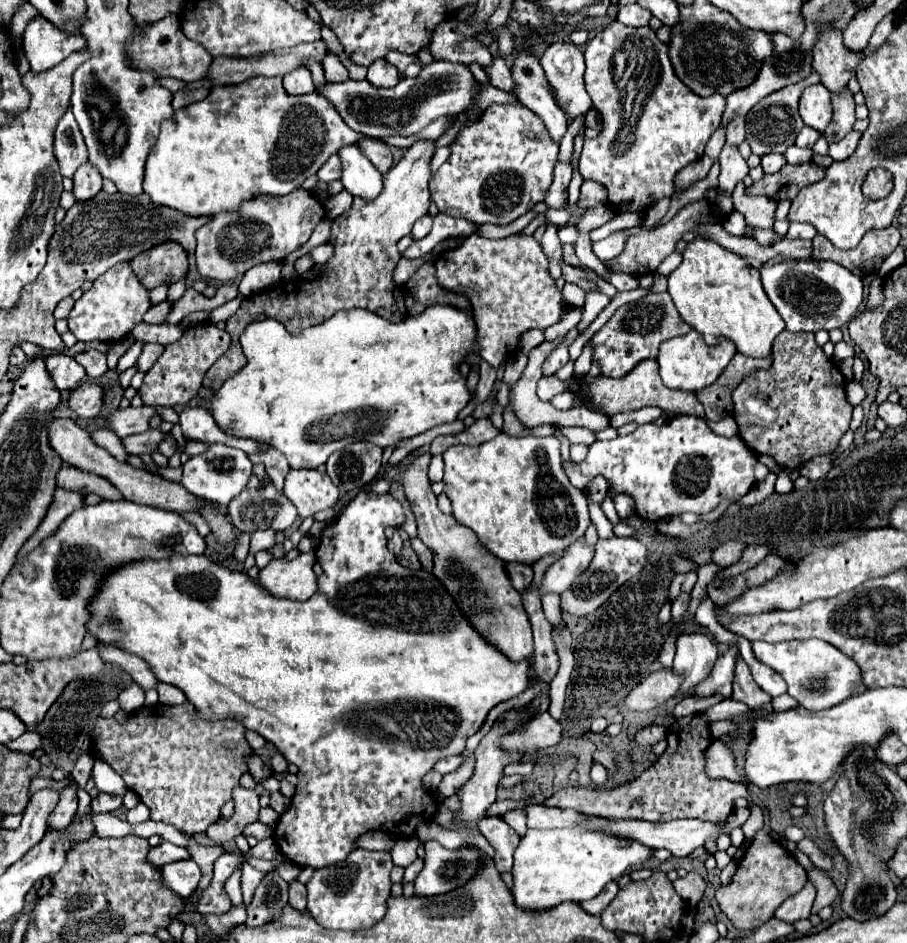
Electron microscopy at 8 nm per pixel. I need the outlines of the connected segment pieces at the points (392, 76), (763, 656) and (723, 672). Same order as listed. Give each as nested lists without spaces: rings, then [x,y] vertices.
[[[378,59],[368,67],[368,81],[374,87],[394,87],[400,79],[400,73],[386,59]]]
[[[822,639],[782,641],[774,645],[766,641],[756,641],[752,643],[752,651],[760,663],[772,667],[784,677],[784,681],[788,683],[788,695],[798,699],[798,703],[810,711],[830,709],[842,703],[850,697],[852,685],[860,681],[860,669],[854,659]]]
[[[730,647],[722,657],[718,657],[710,677],[702,681],[692,697],[710,697],[710,695],[722,695],[730,699],[732,695],[732,677],[734,677],[734,663],[736,663],[738,649]]]

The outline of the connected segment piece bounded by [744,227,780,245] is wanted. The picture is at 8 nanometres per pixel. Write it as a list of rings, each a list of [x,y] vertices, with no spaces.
[[[746,227],[744,235],[746,235],[746,233],[752,233],[752,237],[754,237],[758,243],[762,243],[762,245],[768,245],[768,243],[772,243],[772,241],[778,241],[778,239],[780,239],[778,235],[774,235],[774,230],[770,229],[750,229],[750,227]]]

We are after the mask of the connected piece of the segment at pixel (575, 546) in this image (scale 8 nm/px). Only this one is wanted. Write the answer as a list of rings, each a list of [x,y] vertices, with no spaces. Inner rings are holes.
[[[584,537],[574,541],[562,559],[558,559],[556,563],[552,563],[546,573],[544,573],[544,579],[538,587],[538,593],[540,597],[544,595],[550,595],[550,593],[556,593],[556,595],[562,595],[572,583],[576,577],[582,575],[582,571],[588,567],[588,563],[592,561],[594,557],[594,549],[590,549],[586,543],[584,543]]]

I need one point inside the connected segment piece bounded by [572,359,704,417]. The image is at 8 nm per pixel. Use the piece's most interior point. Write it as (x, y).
(642, 386)

